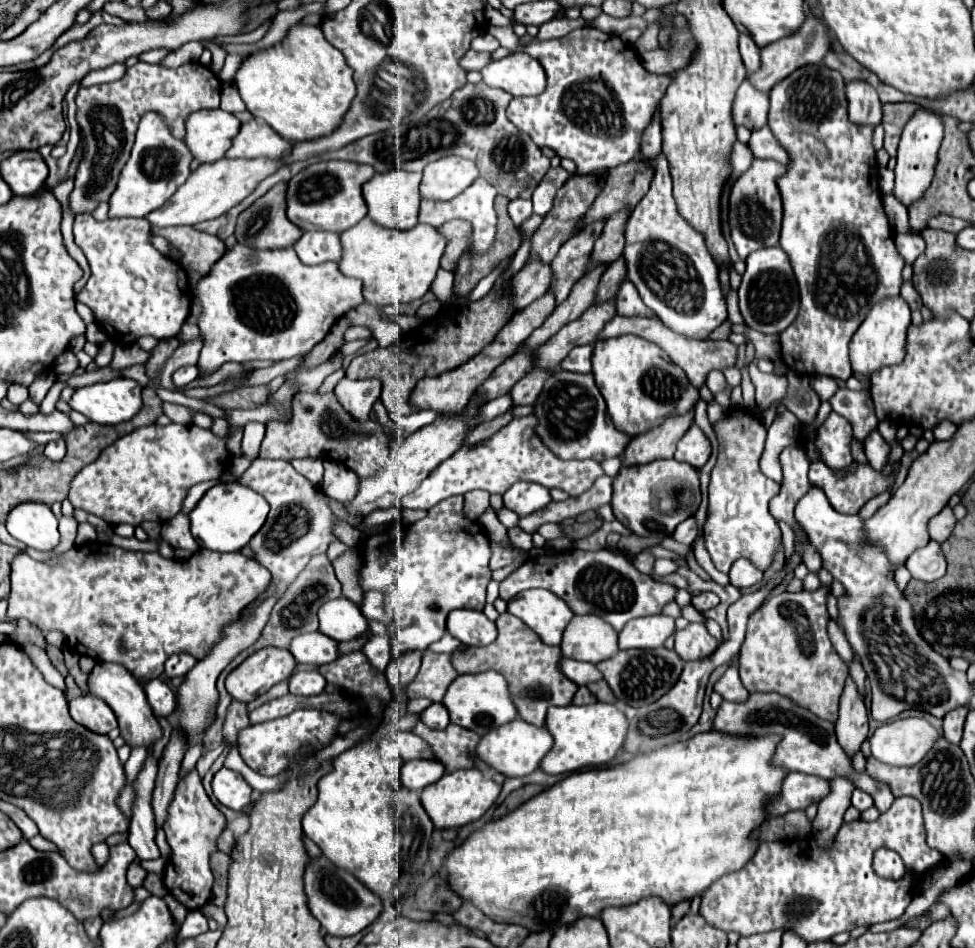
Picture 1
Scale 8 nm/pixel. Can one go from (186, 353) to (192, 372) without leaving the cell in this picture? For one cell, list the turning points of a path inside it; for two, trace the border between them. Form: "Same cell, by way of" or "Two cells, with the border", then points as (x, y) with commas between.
Two cells, with the border (176, 390), (176, 386), (173, 384), (172, 379), (173, 374), (179, 368), (197, 365)

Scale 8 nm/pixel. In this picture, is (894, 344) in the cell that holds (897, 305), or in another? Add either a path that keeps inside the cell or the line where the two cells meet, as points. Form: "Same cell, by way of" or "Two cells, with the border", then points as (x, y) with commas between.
Same cell, by way of (897, 325)

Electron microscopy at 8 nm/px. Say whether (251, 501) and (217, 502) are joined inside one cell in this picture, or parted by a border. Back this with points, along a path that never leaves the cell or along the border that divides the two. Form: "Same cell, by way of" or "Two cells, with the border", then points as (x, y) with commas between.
Same cell, by way of (229, 502)

